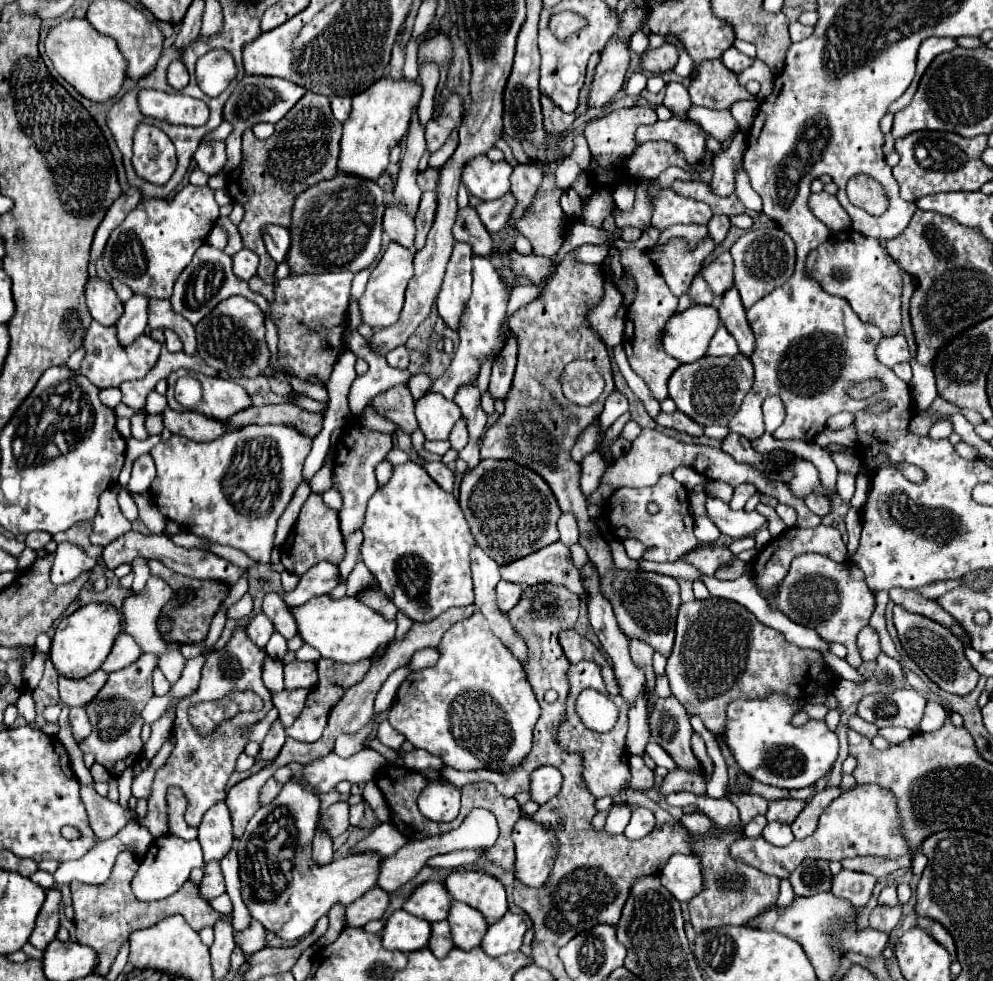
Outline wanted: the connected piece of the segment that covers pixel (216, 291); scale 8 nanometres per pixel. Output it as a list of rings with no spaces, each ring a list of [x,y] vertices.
[[[207,243],[201,245],[197,249],[191,265],[187,265],[187,269],[183,269],[183,273],[179,275],[179,281],[175,283],[175,289],[173,289],[173,295],[171,295],[171,305],[173,305],[175,313],[181,313],[185,319],[189,319],[189,323],[197,325],[217,303],[225,301],[231,295],[243,295],[243,297],[247,297],[247,299],[251,299],[253,303],[259,305],[259,309],[263,311],[265,317],[265,340],[269,351],[271,351],[271,363],[269,363],[269,367],[273,371],[281,371],[281,373],[285,373],[289,377],[295,377],[293,373],[287,373],[287,369],[279,369],[279,365],[277,365],[277,357],[279,357],[278,330],[271,316],[269,301],[263,295],[253,293],[243,279],[239,279],[239,277],[233,275],[233,271],[231,271],[231,257],[225,251],[219,251],[219,249],[215,249],[215,247],[207,245]]]

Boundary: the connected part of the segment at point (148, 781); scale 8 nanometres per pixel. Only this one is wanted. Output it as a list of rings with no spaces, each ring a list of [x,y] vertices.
[[[145,769],[135,781],[133,781],[133,795],[137,799],[149,799],[151,795],[151,785],[153,785],[153,769]]]

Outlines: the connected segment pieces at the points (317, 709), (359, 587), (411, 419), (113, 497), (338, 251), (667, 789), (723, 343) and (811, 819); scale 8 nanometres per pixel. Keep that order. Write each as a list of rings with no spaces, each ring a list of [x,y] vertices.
[[[319,659],[317,663],[317,685],[311,689],[309,697],[307,697],[307,703],[305,703],[305,709],[301,711],[301,715],[297,717],[297,721],[287,729],[287,737],[293,737],[297,741],[303,741],[303,743],[313,743],[321,737],[325,725],[327,725],[327,717],[329,717],[329,711],[341,701],[343,693],[347,693],[347,689],[351,685],[357,685],[361,679],[363,679],[363,673],[367,673],[367,665],[371,665],[371,659],[367,661],[357,661],[357,663],[335,663],[331,659]]]
[[[357,563],[355,569],[351,571],[349,575],[349,581],[347,581],[347,595],[357,595],[363,593],[363,591],[369,591],[367,587],[377,587],[377,581],[371,577],[371,571],[363,565],[363,563]]]
[[[395,385],[379,393],[371,401],[371,407],[375,407],[379,413],[395,421],[395,425],[403,429],[407,435],[413,435],[419,429],[415,413],[413,413],[413,397],[407,385]]]
[[[113,485],[99,497],[99,511],[93,519],[93,531],[91,531],[91,543],[95,545],[109,545],[117,537],[131,531],[131,523],[123,517],[117,495],[121,491],[121,485]]]
[[[337,173],[335,179],[321,181],[311,189],[305,189],[295,197],[291,211],[291,253],[287,253],[287,265],[291,275],[301,273],[331,273],[349,269],[359,273],[371,267],[381,251],[383,233],[383,209],[385,189],[377,181],[361,181],[345,173]]]
[[[683,769],[671,771],[663,777],[663,781],[657,785],[661,795],[669,795],[669,793],[677,793],[677,791],[689,791],[695,795],[705,795],[705,781],[703,777],[697,777],[693,773],[687,773]]]
[[[721,323],[719,329],[715,331],[713,341],[709,343],[709,351],[707,351],[707,353],[713,355],[713,357],[719,357],[719,355],[737,355],[737,353],[739,353],[735,339],[731,337],[731,333],[725,329],[723,323]]]
[[[833,787],[833,789],[825,789],[821,793],[815,793],[813,799],[805,805],[805,809],[799,813],[799,817],[793,821],[791,829],[793,829],[793,835],[795,839],[803,839],[807,835],[811,835],[815,829],[817,829],[817,819],[819,815],[823,813],[823,809],[841,795],[841,789],[839,787]]]

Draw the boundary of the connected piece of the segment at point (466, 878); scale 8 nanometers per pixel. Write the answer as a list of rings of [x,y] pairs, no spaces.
[[[453,871],[445,885],[455,901],[463,901],[481,911],[489,925],[499,921],[507,911],[507,897],[501,881],[483,871]]]

